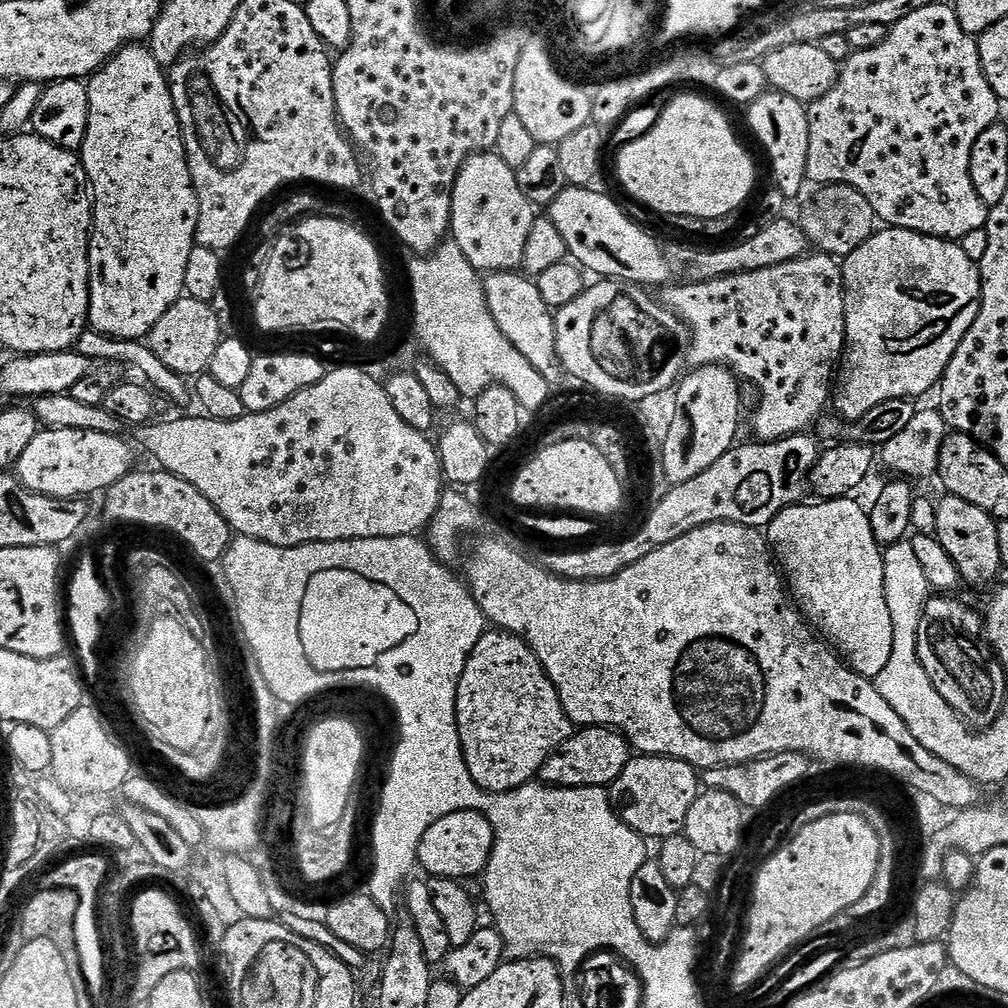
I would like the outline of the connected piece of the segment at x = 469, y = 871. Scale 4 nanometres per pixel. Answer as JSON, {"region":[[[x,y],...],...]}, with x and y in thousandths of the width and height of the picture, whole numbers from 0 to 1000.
{"region":[[[458,804],[450,808],[442,808],[442,812],[435,812],[423,827],[419,827],[419,835],[415,839],[413,853],[429,871],[438,873],[459,874],[468,869],[476,869],[490,839],[490,823],[484,813],[476,806]]]}

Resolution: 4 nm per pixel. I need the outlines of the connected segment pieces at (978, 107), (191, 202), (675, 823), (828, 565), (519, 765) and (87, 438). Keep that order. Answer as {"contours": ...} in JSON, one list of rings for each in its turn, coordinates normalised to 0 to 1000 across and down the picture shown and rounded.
{"contours":[[[[927,2],[923,6],[915,6],[907,10],[907,14],[899,14],[895,22],[886,24],[881,29],[881,38],[875,46],[869,46],[863,50],[854,52],[846,51],[845,56],[835,63],[833,76],[829,83],[815,97],[807,99],[801,104],[802,124],[804,125],[804,149],[802,150],[802,173],[801,178],[807,179],[807,184],[838,183],[847,185],[859,197],[863,204],[867,204],[870,215],[878,223],[887,226],[898,226],[914,230],[920,234],[933,234],[937,238],[950,240],[962,228],[970,228],[980,221],[981,203],[970,196],[970,188],[966,188],[966,181],[962,177],[962,153],[966,149],[966,141],[970,141],[974,129],[978,129],[983,123],[993,118],[992,107],[994,101],[986,93],[978,73],[974,69],[972,61],[972,46],[969,37],[958,34],[954,30],[954,22],[950,22],[950,14],[943,3],[933,4]]],[[[138,43],[127,45],[116,56],[112,56],[98,71],[91,72],[86,84],[87,128],[83,138],[81,158],[93,199],[91,232],[87,240],[87,320],[90,328],[112,333],[115,337],[143,337],[147,330],[153,327],[157,315],[161,315],[161,312],[165,312],[165,308],[169,308],[169,304],[173,304],[173,300],[177,300],[184,293],[185,259],[188,256],[188,248],[195,245],[196,196],[188,177],[183,131],[177,121],[165,69],[155,61],[146,46],[140,46]]],[[[638,748],[628,749],[621,764],[617,764],[617,768],[613,768],[605,780],[607,801],[615,813],[621,815],[621,819],[628,821],[634,829],[648,835],[678,826],[681,808],[685,808],[685,800],[688,800],[695,785],[696,774],[691,763],[664,750]]],[[[838,494],[836,496],[813,496],[810,500],[802,500],[803,498],[791,498],[784,504],[778,504],[771,512],[762,519],[760,531],[763,541],[768,549],[769,555],[772,557],[773,563],[776,564],[776,570],[780,576],[781,582],[784,584],[785,590],[788,592],[788,598],[794,604],[799,615],[803,620],[832,650],[838,659],[852,671],[867,673],[871,669],[875,669],[875,665],[879,665],[879,657],[883,657],[883,647],[887,645],[887,617],[883,614],[883,601],[879,601],[879,593],[877,592],[877,549],[874,540],[867,534],[867,526],[863,522],[863,514],[861,508],[855,501],[849,497],[849,494]]],[[[495,625],[481,626],[462,657],[462,665],[458,665],[452,689],[452,715],[466,772],[470,772],[470,776],[483,786],[505,786],[529,777],[535,771],[542,752],[563,736],[569,725],[567,713],[554,692],[550,677],[546,677],[524,636],[509,627]]],[[[44,425],[37,429],[30,442],[26,442],[22,454],[18,454],[14,471],[31,488],[43,492],[63,496],[91,494],[94,488],[106,489],[108,484],[132,468],[134,456],[130,442],[115,429]]]]}

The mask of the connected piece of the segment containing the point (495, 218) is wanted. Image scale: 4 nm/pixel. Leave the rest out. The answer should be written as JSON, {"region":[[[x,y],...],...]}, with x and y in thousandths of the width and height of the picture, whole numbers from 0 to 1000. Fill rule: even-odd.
{"region":[[[491,150],[475,151],[460,162],[448,193],[447,237],[477,272],[511,270],[519,263],[522,236],[533,211],[514,185],[512,168],[502,165]]]}

